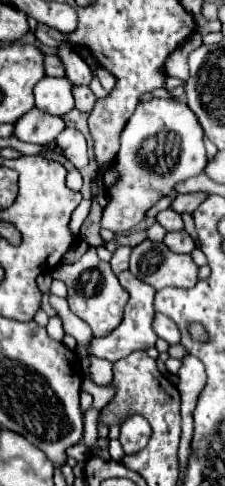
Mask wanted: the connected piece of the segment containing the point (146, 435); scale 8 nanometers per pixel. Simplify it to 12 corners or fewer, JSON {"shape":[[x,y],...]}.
{"shape":[[139,413],[121,425],[124,453],[137,453],[151,436],[149,422]]}

